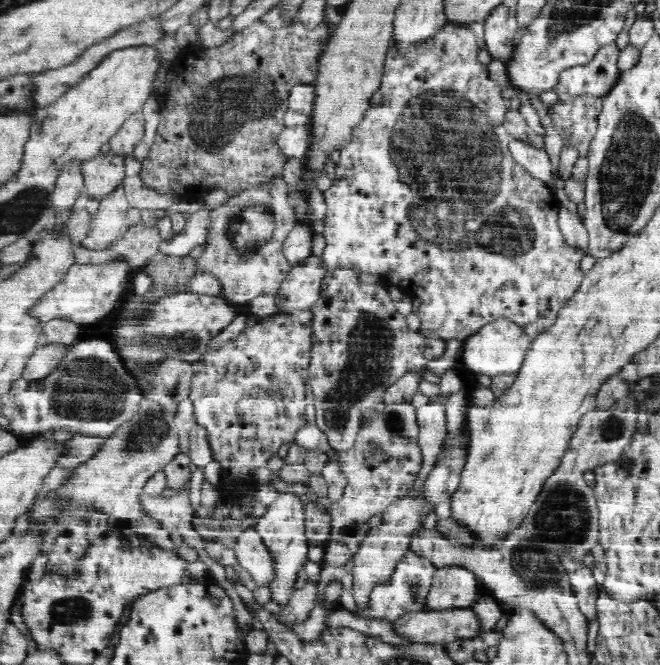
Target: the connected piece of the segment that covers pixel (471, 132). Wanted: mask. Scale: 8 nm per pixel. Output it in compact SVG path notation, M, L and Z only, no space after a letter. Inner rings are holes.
M447 18L446 22L428 38L414 40L408 46L401 46L394 39L388 46L384 62L384 72L378 86L380 103L369 105L362 119L351 127L349 140L341 142L338 146L340 156L336 162L336 171L332 186L324 190L324 202L326 203L326 215L323 218L323 236L326 241L324 253L321 258L321 266L324 274L336 272L336 270L361 270L375 275L387 284L398 285L419 303L417 312L421 318L421 327L435 330L439 336L448 341L451 338L464 340L470 334L474 334L484 324L497 318L504 317L524 329L532 338L540 332L552 326L556 320L558 311L566 304L569 298L578 290L585 272L580 269L579 263L585 256L573 246L568 245L560 232L557 223L557 214L561 206L557 196L551 192L540 178L532 176L524 166L517 165L509 153L510 137L504 130L505 114L508 112L509 101L502 96L501 87L496 85L488 75L485 64L478 61L477 54L480 50L478 38L469 24L454 22ZM498 210L516 210L520 218L488 218L488 214L496 214ZM528 222L532 222L532 228L536 232L536 238L532 240L528 230Z

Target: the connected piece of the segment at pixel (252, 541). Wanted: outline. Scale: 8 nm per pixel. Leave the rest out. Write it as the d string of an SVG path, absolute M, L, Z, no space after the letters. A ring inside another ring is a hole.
M248 526L240 532L233 549L239 564L246 568L256 586L269 586L276 578L276 557L266 546L263 536L254 526Z

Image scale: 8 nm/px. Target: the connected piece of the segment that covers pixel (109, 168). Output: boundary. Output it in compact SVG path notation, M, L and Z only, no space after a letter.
M112 150L106 156L99 153L82 163L82 172L86 196L101 200L123 186L126 156Z

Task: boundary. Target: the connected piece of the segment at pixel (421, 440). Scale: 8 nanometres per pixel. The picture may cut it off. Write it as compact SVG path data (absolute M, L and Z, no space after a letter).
M420 404L416 409L416 418L418 436L415 440L423 459L418 478L416 478L412 489L407 493L413 496L421 493L423 483L429 475L432 464L434 464L434 458L440 452L442 438L446 434L446 417L444 417L444 408L440 404Z

